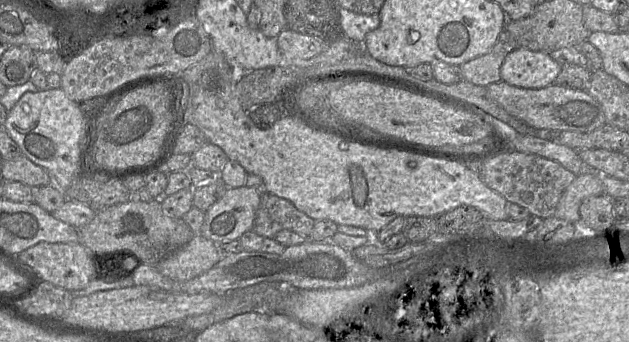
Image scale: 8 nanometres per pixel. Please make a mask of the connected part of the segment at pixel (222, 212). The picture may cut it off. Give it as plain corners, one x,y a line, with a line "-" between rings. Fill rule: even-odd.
227,188
225,194
205,212
200,234
217,245
239,239
245,232
253,229
260,199
261,191
256,188

